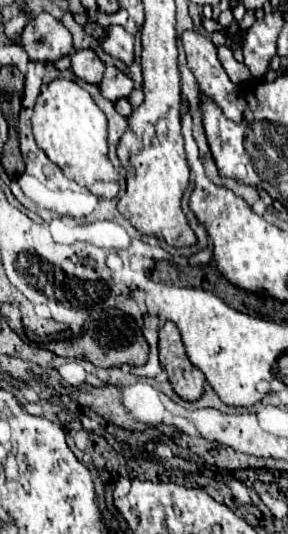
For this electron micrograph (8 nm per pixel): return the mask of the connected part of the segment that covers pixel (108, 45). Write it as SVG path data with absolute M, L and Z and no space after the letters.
M108 26L104 30L104 38L100 38L100 46L112 58L120 58L126 64L134 58L134 36L130 36L122 26Z

